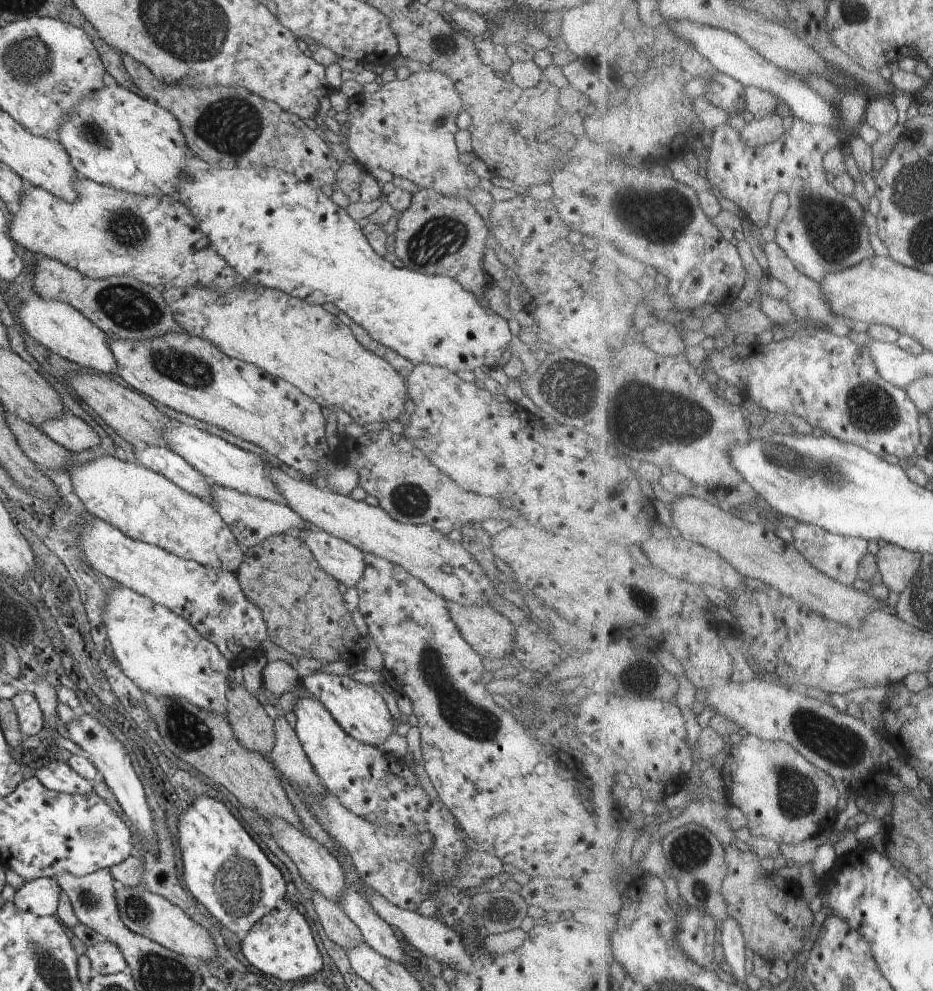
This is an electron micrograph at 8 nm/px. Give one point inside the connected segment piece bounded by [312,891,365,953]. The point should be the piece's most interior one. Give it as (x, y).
(340, 929)

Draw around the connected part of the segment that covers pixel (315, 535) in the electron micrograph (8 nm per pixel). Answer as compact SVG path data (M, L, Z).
M311 526L310 530L302 530L298 538L305 542L320 568L332 576L332 578L335 578L336 582L342 582L348 588L357 586L366 566L366 562L364 562L365 554L359 548L314 526Z

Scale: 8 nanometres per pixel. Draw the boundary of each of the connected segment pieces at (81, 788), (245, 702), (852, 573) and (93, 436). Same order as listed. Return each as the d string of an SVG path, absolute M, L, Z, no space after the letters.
M53 761L35 770L35 777L50 790L64 794L88 794L93 786L64 761Z
M228 683L228 721L238 743L267 757L275 745L274 721L244 685Z
M798 521L798 524L792 528L794 543L800 552L812 562L814 566L819 567L826 574L836 578L844 584L854 586L860 578L860 568L864 558L870 554L870 540L860 537L849 537L839 535L820 525Z
M68 410L64 416L54 418L41 428L54 442L72 452L82 452L91 448L98 447L100 436L82 418Z

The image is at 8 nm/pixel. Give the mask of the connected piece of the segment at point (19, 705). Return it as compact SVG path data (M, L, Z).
M19 691L14 698L11 698L11 701L14 704L23 736L42 735L43 714L34 693Z

